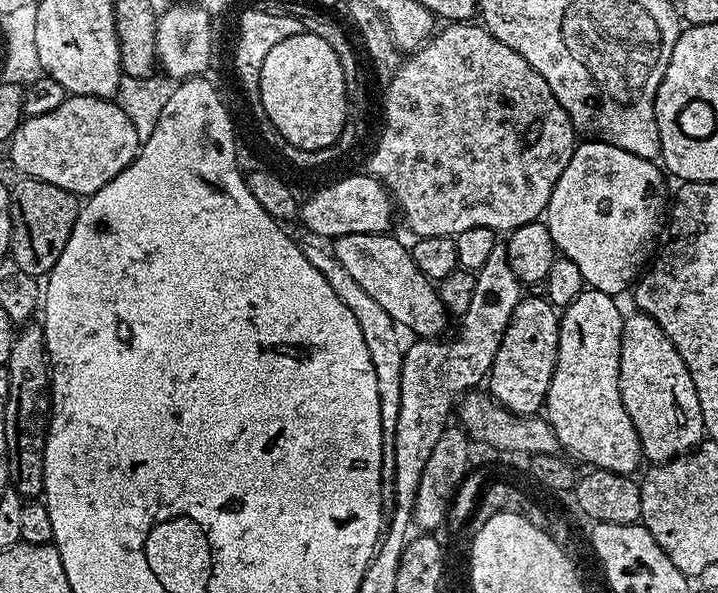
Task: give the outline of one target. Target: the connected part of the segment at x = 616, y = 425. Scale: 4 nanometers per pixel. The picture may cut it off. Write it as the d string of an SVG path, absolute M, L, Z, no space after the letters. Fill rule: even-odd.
M588 288L574 298L560 316L560 333L558 334L558 354L554 374L550 378L550 390L544 399L546 419L554 430L561 449L565 453L573 452L580 460L585 460L592 468L601 468L617 472L623 476L635 473L635 468L642 464L642 453L634 422L622 406L622 394L618 386L620 369L620 339L624 316L618 305L617 297Z

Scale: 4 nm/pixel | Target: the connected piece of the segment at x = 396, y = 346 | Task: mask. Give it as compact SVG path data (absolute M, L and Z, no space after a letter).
M305 243L303 250L310 266L314 266L314 270L318 270L318 274L322 274L322 278L326 278L326 282L330 282L334 294L350 309L350 314L354 314L354 318L358 318L358 327L362 329L362 338L366 341L366 350L369 352L370 362L374 366L374 378L378 378L378 418L382 418L380 497L385 502L391 502L394 498L394 430L398 430L398 406L402 406L402 362L405 349L402 344L400 348L399 334L401 335L401 333L398 331L398 325L390 318L390 314L386 314L386 310L382 310L382 306L378 306L378 302L374 302L374 298L370 298L370 294L366 294L366 290L362 290L362 286L358 286L358 282L354 282L354 278L350 278L350 273L344 269L342 262L338 262L327 247L319 248L316 244Z

